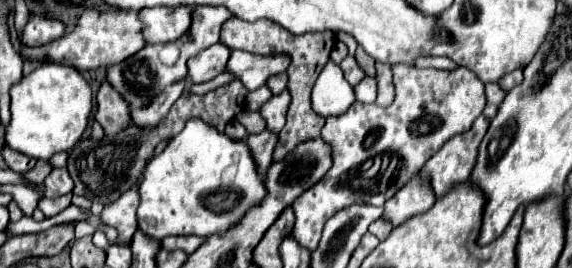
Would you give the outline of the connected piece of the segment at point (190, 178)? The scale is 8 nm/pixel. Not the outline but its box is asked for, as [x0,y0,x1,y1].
[137,120,263,240]

